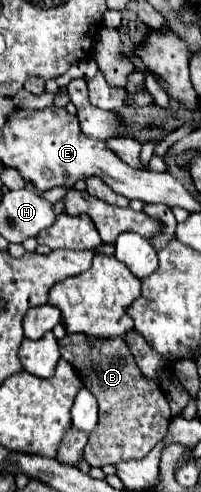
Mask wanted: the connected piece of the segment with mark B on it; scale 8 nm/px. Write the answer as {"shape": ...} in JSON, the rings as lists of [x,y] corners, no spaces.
{"shape":[[[67,334],[59,340],[61,358],[67,360],[87,390],[99,402],[99,424],[85,446],[85,460],[91,466],[141,460],[165,436],[171,422],[171,408],[155,380],[143,378],[127,342],[123,338],[87,338],[85,334]]]}

